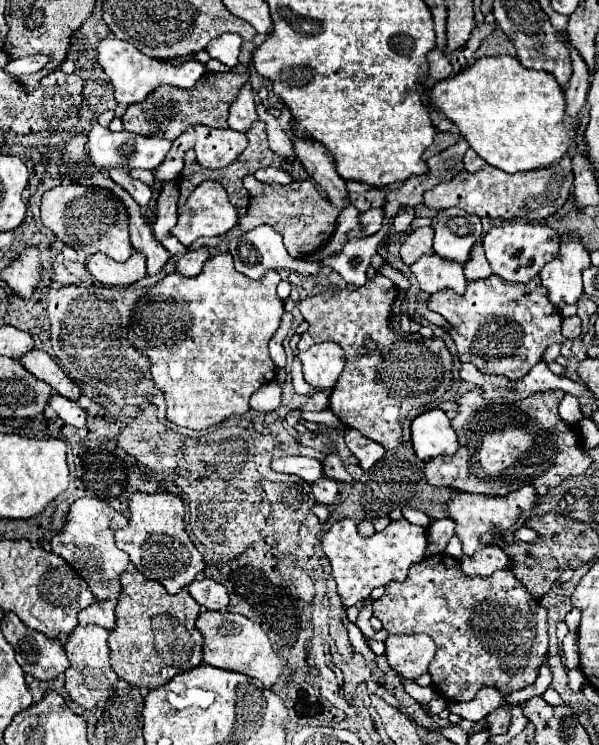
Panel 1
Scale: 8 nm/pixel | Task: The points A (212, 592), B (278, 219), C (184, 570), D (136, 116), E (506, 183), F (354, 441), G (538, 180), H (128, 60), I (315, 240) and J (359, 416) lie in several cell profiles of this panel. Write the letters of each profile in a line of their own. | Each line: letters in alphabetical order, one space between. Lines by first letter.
A
B I
C
D
E G
F
H
J

